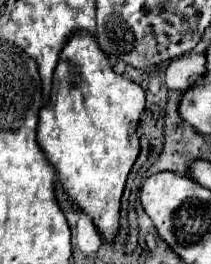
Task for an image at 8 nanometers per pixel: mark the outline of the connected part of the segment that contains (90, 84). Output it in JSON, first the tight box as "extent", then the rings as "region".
{"extent":[38,31,144,241],"region":[[[74,31],[60,51],[50,103],[38,115],[38,143],[56,167],[68,197],[78,201],[108,241],[118,231],[120,197],[140,151],[136,129],[142,115],[144,89],[112,69],[92,33]]]}

